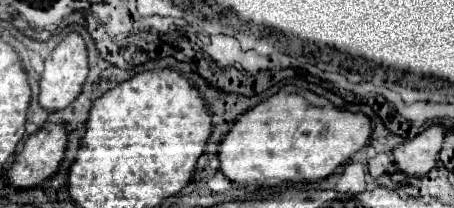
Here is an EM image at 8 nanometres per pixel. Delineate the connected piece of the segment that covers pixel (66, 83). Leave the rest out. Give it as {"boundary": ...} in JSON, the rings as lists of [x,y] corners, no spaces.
{"boundary":[[[68,33],[62,43],[52,51],[52,55],[44,63],[44,71],[40,77],[40,105],[48,111],[60,111],[68,107],[80,93],[84,81],[88,77],[88,47],[80,33]]]}

